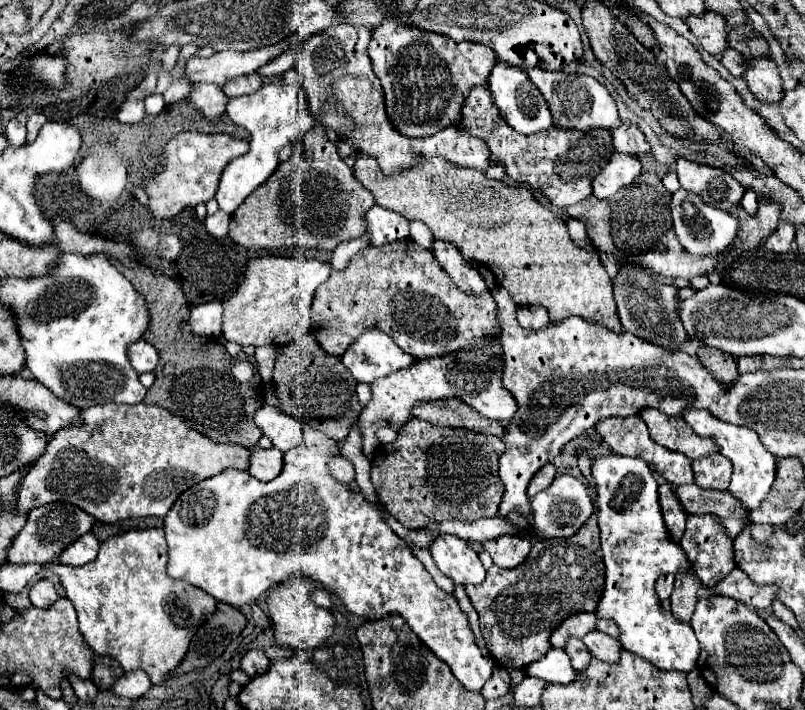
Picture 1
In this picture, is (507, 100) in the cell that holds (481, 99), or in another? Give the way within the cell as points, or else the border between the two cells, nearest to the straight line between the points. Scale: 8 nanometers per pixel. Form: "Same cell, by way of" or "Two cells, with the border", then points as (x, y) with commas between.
Two cells, with the border (487, 85), (495, 105), (497, 105), (498, 110), (501, 112), (501, 119), (504, 119), (516, 132), (527, 135)

